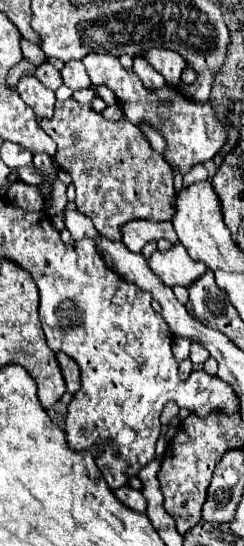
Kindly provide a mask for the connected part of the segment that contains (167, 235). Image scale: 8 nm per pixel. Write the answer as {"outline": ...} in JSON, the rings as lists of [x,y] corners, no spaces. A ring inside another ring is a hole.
{"outline":[[[135,219],[121,227],[121,235],[121,243],[133,253],[141,253],[143,245],[151,239],[169,239],[171,243],[177,243],[177,233],[171,221],[155,223],[147,219]]]}

